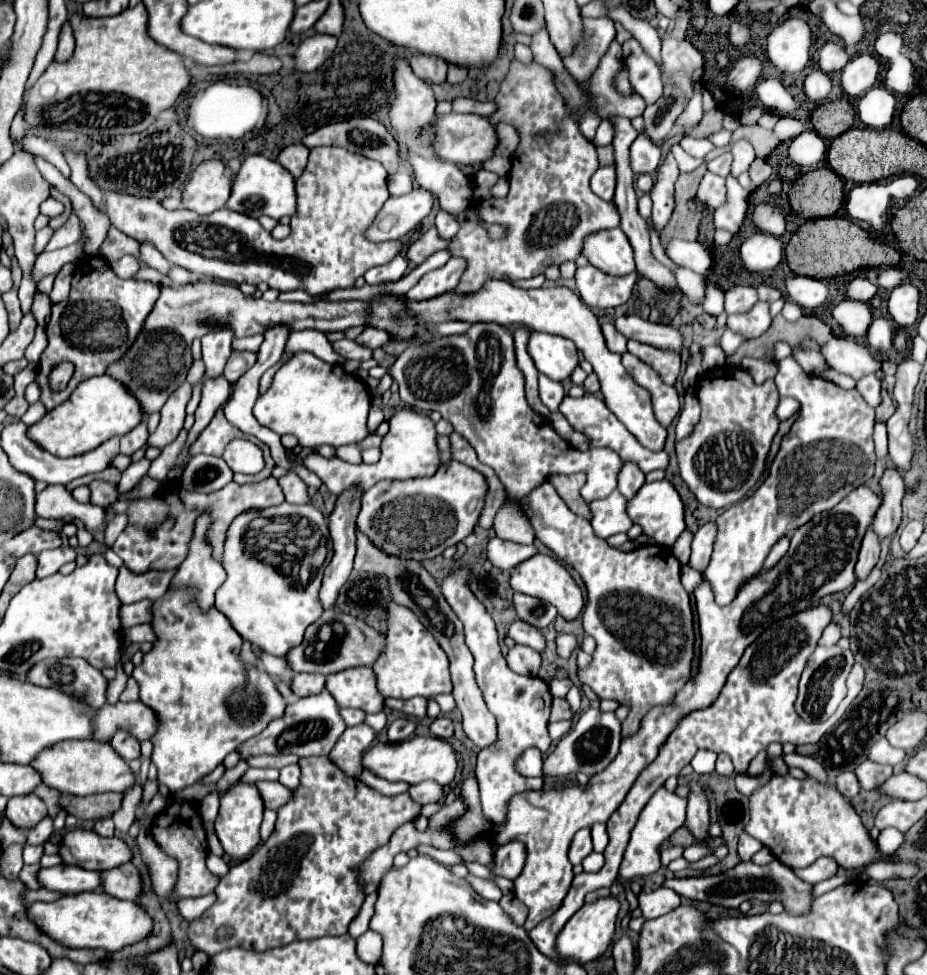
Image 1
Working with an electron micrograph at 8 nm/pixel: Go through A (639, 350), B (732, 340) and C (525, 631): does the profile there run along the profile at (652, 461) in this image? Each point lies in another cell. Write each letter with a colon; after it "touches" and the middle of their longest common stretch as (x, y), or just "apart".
A: apart
B: apart
C: apart

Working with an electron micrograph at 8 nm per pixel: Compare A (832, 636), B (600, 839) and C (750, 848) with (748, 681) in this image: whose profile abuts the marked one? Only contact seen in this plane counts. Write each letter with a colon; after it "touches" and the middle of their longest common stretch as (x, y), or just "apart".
A: touches (821, 633)
B: touches (607, 836)
C: apart

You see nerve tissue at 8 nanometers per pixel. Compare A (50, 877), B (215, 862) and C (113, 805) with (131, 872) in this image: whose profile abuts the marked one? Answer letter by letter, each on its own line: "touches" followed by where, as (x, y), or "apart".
A: touches (102, 881)
B: apart
C: apart

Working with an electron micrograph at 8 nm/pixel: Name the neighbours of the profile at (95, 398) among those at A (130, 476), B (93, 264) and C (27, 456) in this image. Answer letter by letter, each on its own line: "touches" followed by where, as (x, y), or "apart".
A: apart
B: touches (75, 388)
C: touches (66, 456)

